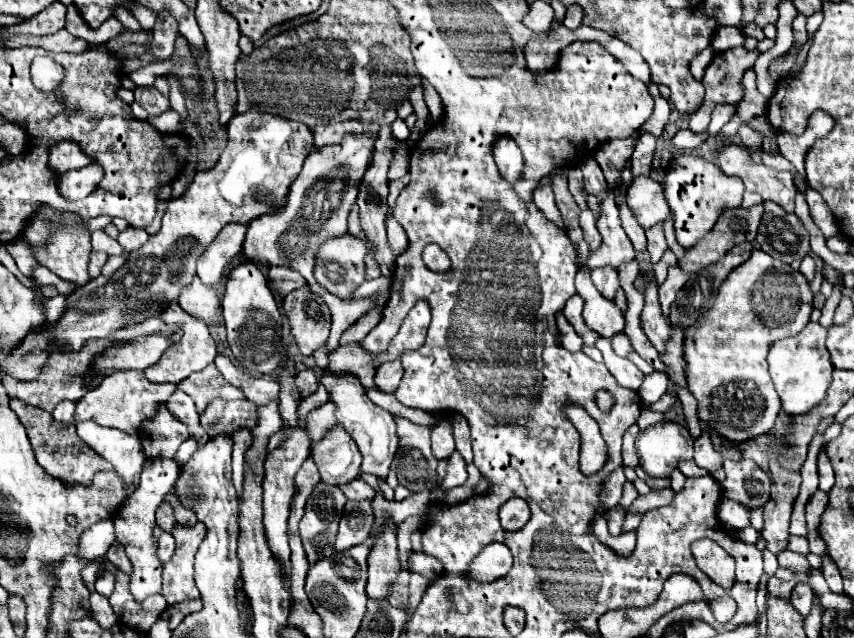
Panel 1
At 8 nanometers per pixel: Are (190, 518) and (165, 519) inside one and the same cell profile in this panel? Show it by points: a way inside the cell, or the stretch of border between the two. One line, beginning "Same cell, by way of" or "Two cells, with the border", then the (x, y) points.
Two cells, with the border (164, 501), (171, 504), (173, 511), (175, 512), (177, 523)

